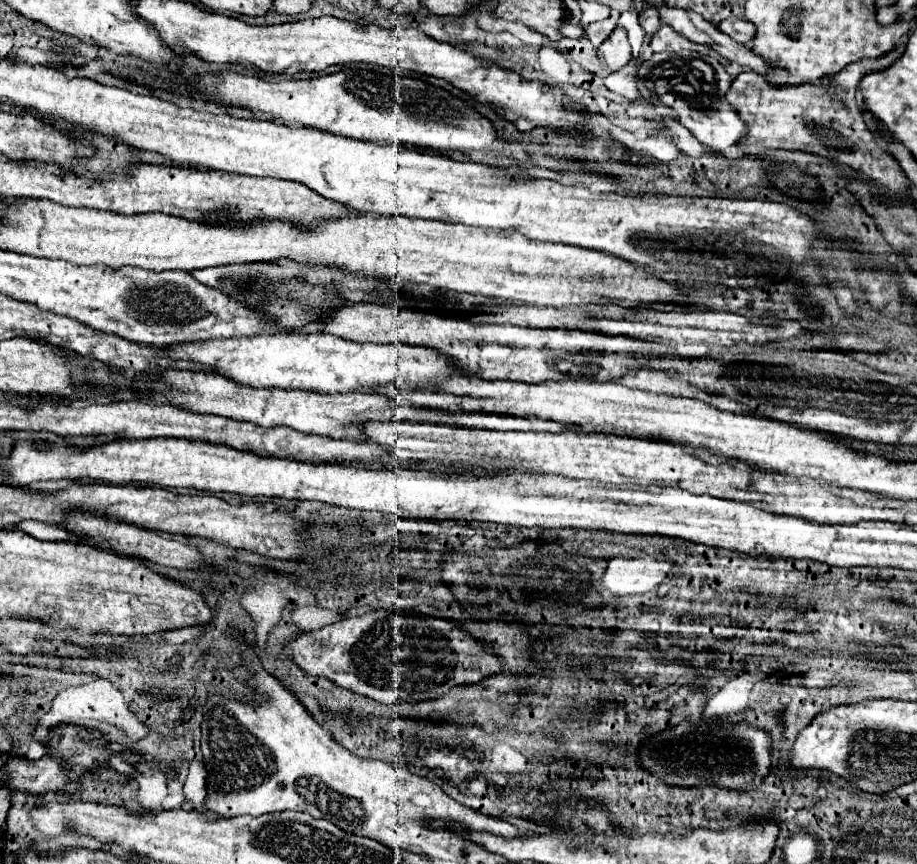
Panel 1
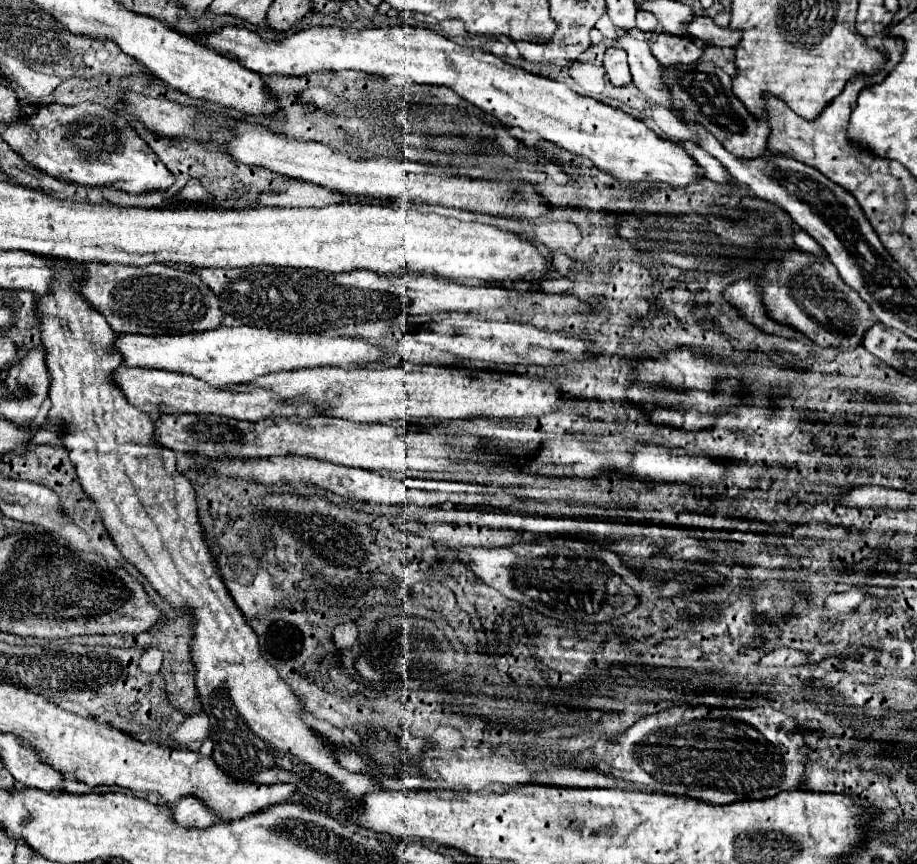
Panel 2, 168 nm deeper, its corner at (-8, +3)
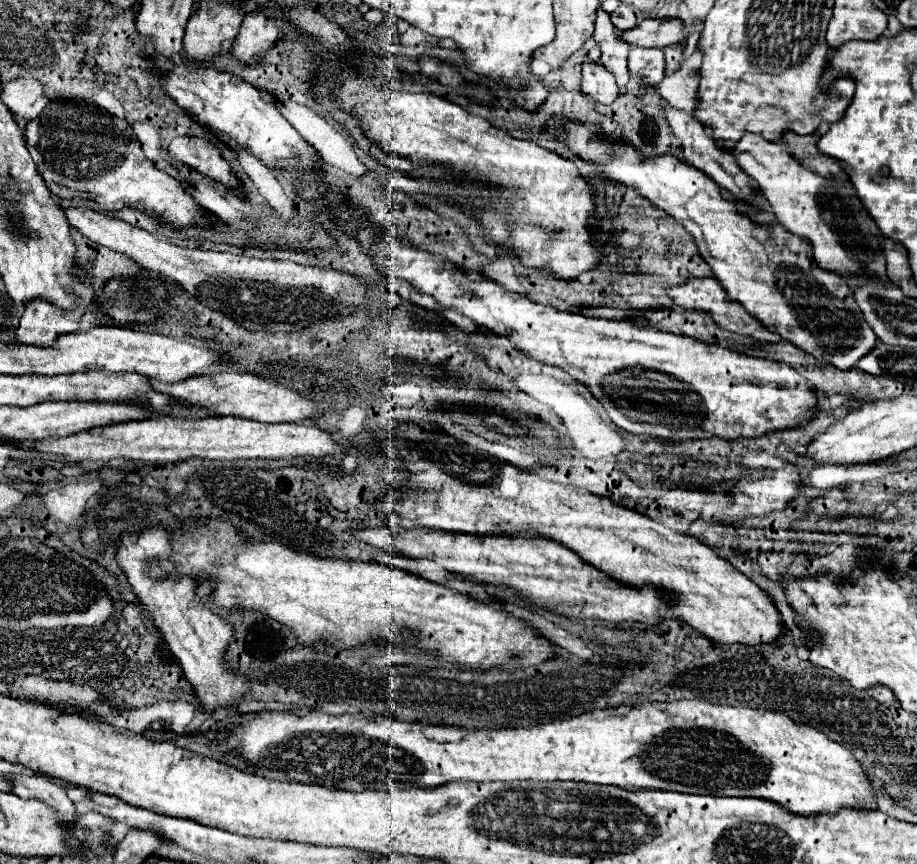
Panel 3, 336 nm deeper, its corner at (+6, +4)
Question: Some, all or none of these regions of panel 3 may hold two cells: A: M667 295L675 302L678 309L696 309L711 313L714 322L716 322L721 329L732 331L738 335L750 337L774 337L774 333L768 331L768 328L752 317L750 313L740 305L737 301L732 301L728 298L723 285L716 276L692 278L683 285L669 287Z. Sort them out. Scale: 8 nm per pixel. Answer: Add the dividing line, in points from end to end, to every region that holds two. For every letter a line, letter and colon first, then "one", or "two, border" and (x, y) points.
A: one

